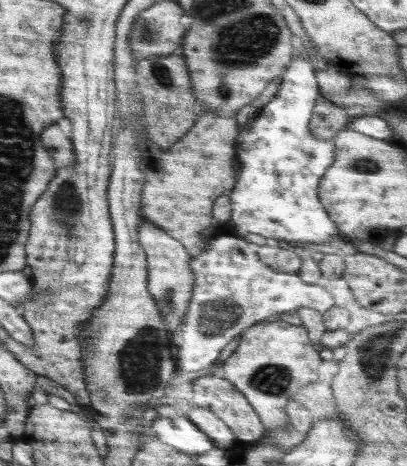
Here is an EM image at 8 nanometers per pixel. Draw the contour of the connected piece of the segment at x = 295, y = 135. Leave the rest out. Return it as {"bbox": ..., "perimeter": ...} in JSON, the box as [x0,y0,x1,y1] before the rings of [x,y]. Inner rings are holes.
{"bbox":[229,56,339,244],"perimeter":[[[299,56],[292,60],[281,74],[281,89],[277,96],[255,115],[251,130],[238,133],[236,150],[241,162],[241,173],[229,195],[232,208],[229,222],[245,234],[259,234],[270,242],[284,239],[289,242],[317,244],[339,238],[336,224],[319,201],[319,180],[335,162],[335,143],[317,139],[309,131],[313,106],[320,93],[312,66]]]}

